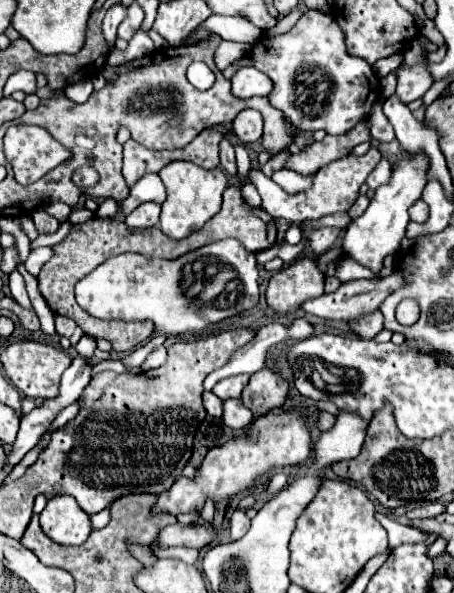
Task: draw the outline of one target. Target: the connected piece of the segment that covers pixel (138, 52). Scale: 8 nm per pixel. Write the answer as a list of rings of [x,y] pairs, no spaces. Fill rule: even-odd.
[[[137,32],[131,40],[129,40],[129,46],[127,50],[123,52],[113,52],[107,56],[107,64],[123,64],[123,62],[131,62],[131,60],[137,60],[137,58],[143,58],[145,54],[151,54],[155,48],[153,48],[153,40],[149,38],[149,34],[145,32]]]

